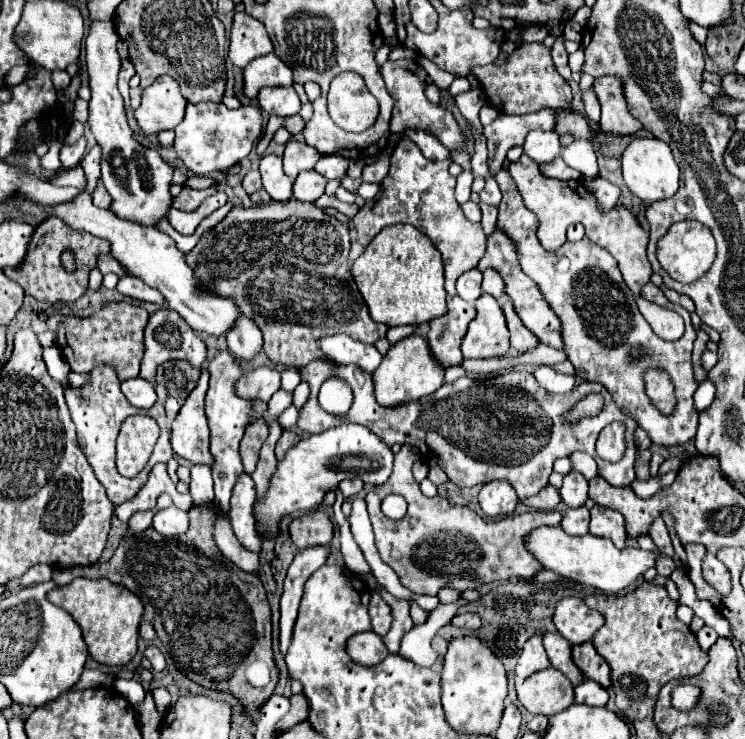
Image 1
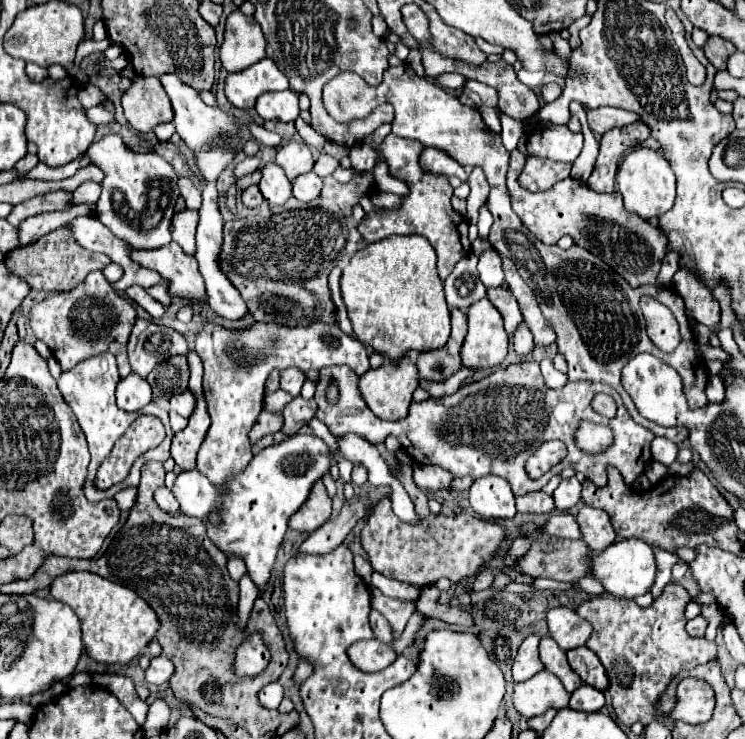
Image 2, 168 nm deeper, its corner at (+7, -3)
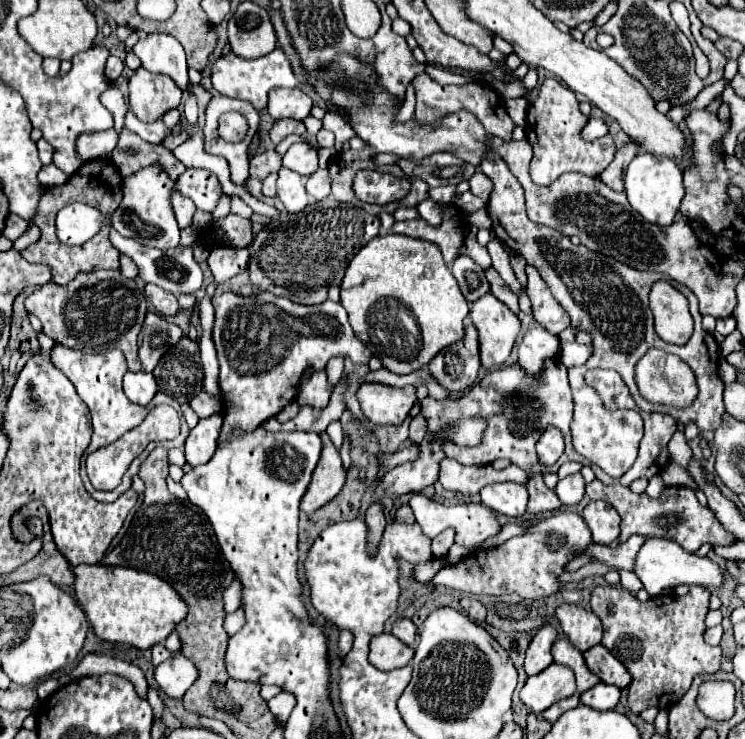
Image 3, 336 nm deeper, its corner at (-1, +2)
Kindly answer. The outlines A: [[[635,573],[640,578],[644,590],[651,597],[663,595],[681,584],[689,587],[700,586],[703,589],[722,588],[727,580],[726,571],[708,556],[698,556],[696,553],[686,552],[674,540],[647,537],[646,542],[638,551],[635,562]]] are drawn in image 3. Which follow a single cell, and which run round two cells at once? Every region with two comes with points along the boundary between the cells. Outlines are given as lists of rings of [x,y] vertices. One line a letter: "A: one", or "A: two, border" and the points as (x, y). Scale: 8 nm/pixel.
A: one

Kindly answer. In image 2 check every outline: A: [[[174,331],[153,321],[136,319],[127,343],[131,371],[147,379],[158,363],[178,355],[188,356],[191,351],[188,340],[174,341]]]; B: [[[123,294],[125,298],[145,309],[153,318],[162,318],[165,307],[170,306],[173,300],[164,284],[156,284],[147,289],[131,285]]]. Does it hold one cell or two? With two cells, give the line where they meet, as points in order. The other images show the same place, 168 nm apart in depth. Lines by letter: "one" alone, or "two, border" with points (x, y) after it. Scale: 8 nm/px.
A: one
B: two, border (146, 289), (149, 294), (165, 306)

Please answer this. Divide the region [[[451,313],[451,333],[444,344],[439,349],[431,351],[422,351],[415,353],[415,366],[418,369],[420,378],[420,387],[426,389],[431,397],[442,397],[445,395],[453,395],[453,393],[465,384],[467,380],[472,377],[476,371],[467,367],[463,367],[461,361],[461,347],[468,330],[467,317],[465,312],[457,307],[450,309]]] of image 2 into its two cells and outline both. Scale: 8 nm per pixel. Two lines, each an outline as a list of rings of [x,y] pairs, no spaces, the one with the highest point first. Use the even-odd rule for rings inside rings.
[[[457,307],[451,308],[450,313],[451,333],[447,343],[439,349],[415,353],[415,366],[426,382],[449,379],[463,367],[460,351],[468,330],[467,317]]]
[[[461,367],[459,371],[456,371],[453,376],[444,381],[438,382],[426,382],[420,378],[420,387],[426,389],[427,393],[430,393],[431,397],[442,397],[445,395],[453,395],[453,393],[465,384],[467,380],[476,373],[475,370]]]

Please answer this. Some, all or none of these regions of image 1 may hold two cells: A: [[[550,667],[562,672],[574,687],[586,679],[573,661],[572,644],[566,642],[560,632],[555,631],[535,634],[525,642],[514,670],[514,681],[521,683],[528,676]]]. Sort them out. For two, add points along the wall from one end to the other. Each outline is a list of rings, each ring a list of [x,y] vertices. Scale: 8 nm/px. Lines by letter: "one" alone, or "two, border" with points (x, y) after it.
A: two, border (542, 635), (541, 638), (546, 656), (552, 666)

